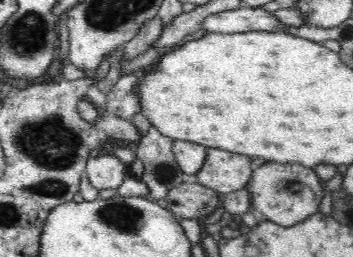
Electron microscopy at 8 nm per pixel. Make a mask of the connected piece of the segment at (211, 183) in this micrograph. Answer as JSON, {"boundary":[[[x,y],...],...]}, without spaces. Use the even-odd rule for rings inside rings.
{"boundary":[[[207,147],[207,158],[196,172],[197,181],[221,196],[245,188],[251,180],[254,169],[246,154],[237,151]]]}

